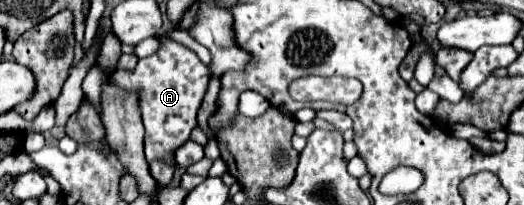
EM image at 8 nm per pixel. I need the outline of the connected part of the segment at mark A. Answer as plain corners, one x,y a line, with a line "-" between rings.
159,36
159,42
159,50
149,58
141,58
133,72
117,70
113,74
117,86
129,88
135,94
137,90
141,92
139,102
145,124
145,156
149,162
157,158
171,160
175,148
189,140
189,134
195,128
197,110
209,84
207,66
193,50
167,36

